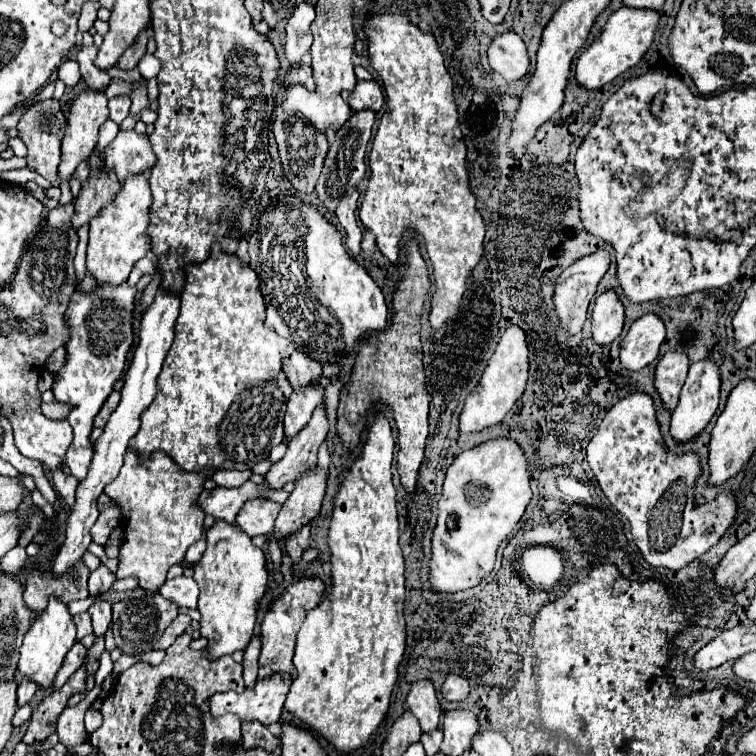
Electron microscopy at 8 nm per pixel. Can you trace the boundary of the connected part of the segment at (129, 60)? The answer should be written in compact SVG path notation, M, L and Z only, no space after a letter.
M140 33L140 37L136 39L136 43L120 57L120 61L116 63L116 67L118 69L124 69L124 71L130 71L130 69L134 69L136 65L138 65L138 61L144 57L144 53L146 53L146 33Z

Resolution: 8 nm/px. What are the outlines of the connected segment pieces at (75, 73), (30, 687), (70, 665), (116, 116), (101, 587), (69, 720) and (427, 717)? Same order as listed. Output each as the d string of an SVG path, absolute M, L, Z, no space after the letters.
M66 59L60 67L58 67L58 77L68 85L68 87L74 87L78 81L80 81L80 69L78 69L78 63L74 59Z
M22 679L20 681L20 685L18 685L18 705L22 707L22 705L26 705L32 697L34 697L34 693L38 691L38 685L34 683L34 681L28 681L28 679Z
M76 643L76 645L70 649L64 665L60 667L60 671L58 671L58 675L56 675L54 687L62 687L62 685L66 683L66 679L68 679L76 669L80 669L80 665L84 665L86 653L88 653L88 647L82 645L82 643Z
M120 95L120 97L110 99L110 101L108 101L110 119L112 119L112 121L116 121L116 123L120 125L120 123L126 119L126 115L128 115L130 105L132 105L132 101L130 101L130 97L128 97L128 95Z
M100 565L96 571L90 573L90 579L88 579L88 589L90 589L90 595L92 597L100 597L104 595L106 591L110 591L112 583L116 581L114 573L110 569L106 569L104 565Z
M95 686L87 695L74 707L66 707L58 719L58 739L62 745L66 745L68 749L82 745L88 741L88 733L84 727L84 713L91 704L98 699L102 691L102 686Z
M418 681L416 685L412 685L406 697L406 703L410 713L414 713L416 719L420 721L420 727L424 733L430 733L440 725L442 709L432 681Z

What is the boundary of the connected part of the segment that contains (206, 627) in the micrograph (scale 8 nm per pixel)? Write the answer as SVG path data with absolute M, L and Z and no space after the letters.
M216 521L208 533L208 545L202 555L202 559L194 565L194 579L200 587L200 599L198 599L198 611L202 613L200 619L200 633L202 637L208 637L208 651L210 657L222 657L232 655L238 649L246 649L248 641L254 633L256 623L256 603L266 591L268 583L268 571L266 571L266 553L252 543L252 537L248 537L242 529L236 529L236 525L228 525L226 521Z

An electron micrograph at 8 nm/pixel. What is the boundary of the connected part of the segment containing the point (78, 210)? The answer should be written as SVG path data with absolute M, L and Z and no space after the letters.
M96 151L88 161L90 161L90 167L92 167L90 179L82 185L80 195L74 199L72 225L74 225L76 231L82 225L88 225L94 217L98 217L100 209L110 205L114 201L116 193L120 191L120 183L112 173L102 169L102 175L96 175L96 167L100 165Z

